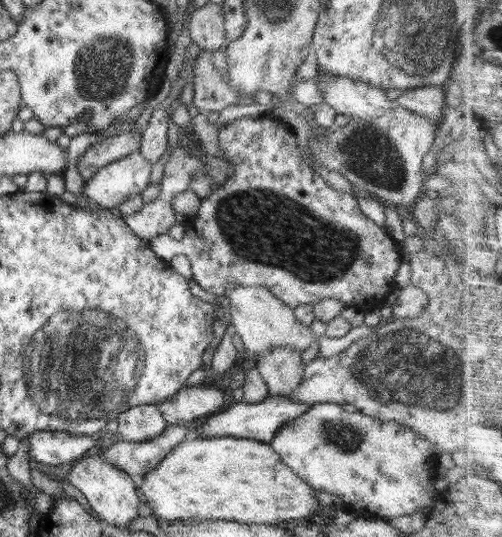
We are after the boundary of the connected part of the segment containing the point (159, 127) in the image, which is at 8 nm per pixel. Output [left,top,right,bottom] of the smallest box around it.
[139,107,168,164]

